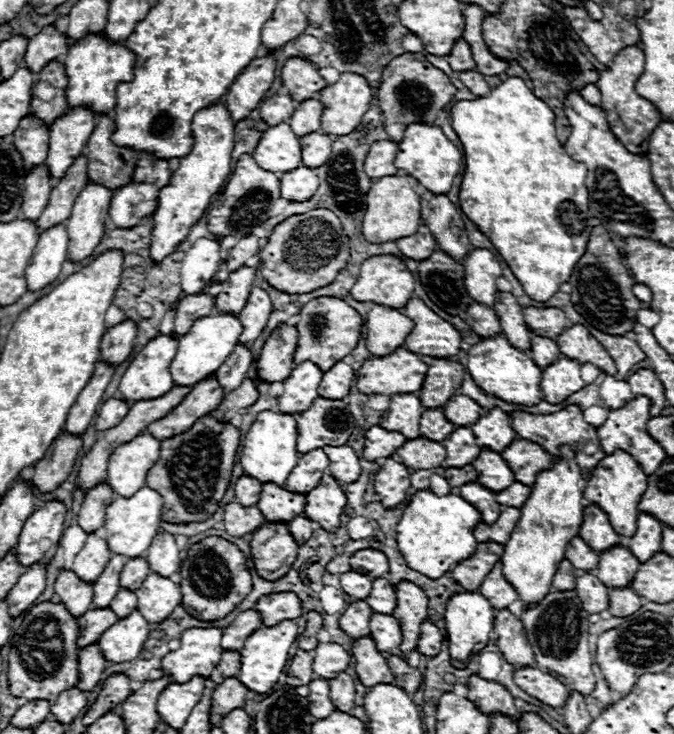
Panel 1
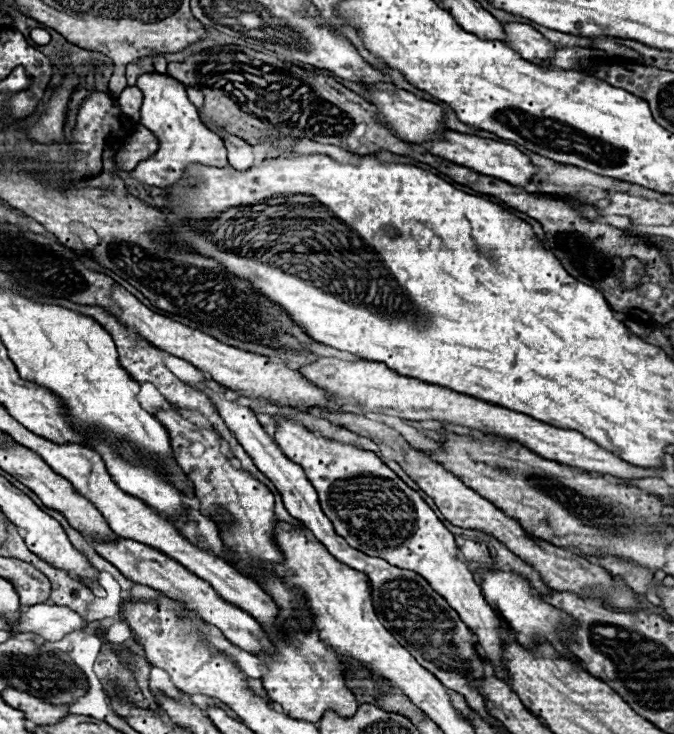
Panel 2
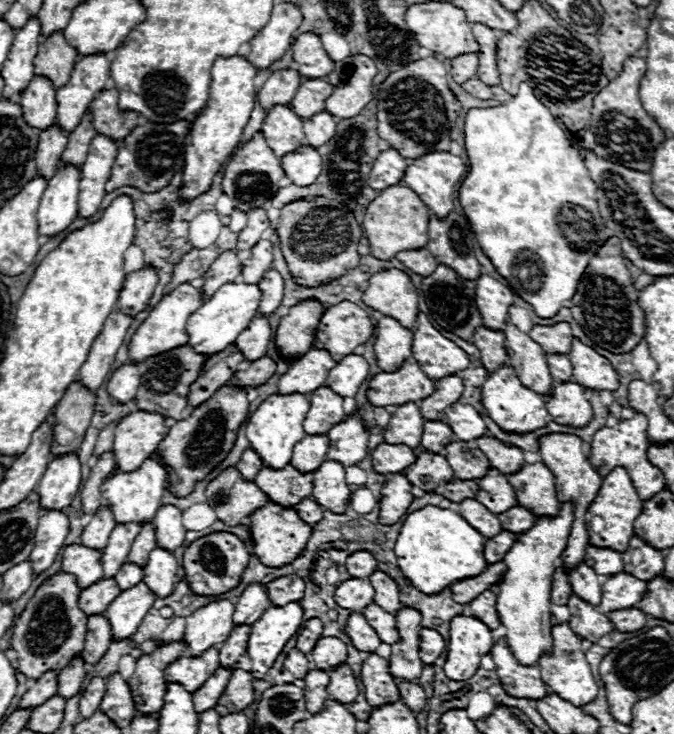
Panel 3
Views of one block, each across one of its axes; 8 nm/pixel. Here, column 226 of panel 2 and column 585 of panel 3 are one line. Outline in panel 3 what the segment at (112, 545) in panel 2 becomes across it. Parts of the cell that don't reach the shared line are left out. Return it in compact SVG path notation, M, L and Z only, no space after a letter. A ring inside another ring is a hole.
M570 596L568 604L572 620L570 620L570 628L574 630L574 634L578 634L580 638L598 642L602 636L614 632L614 624L608 620L606 614L598 612L594 606L586 604L584 600L580 600L578 596Z

